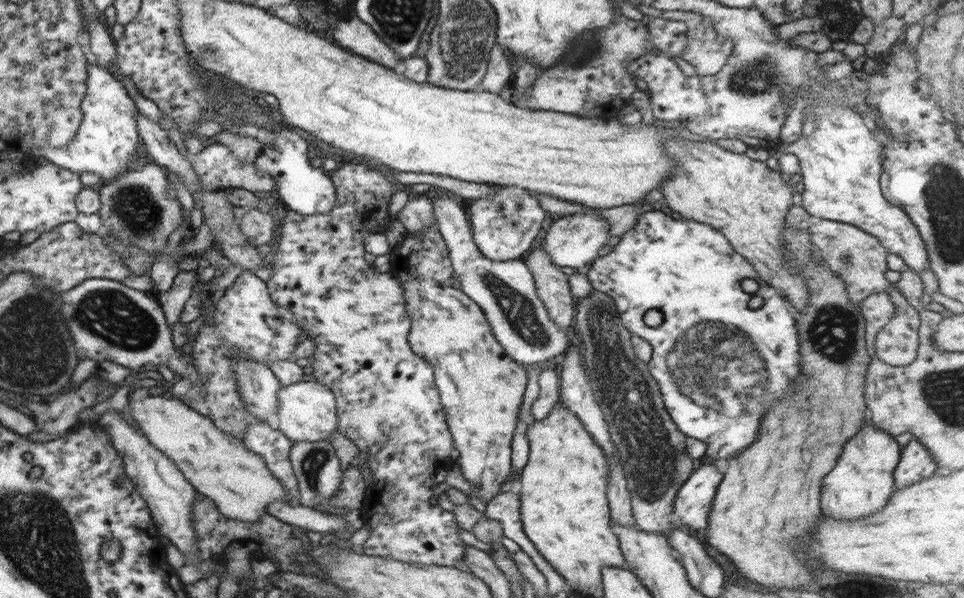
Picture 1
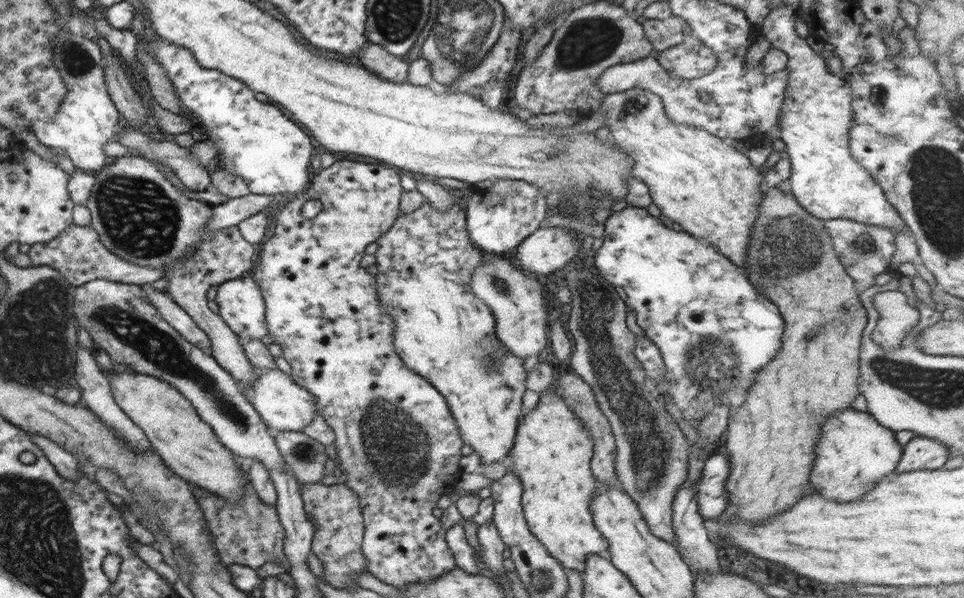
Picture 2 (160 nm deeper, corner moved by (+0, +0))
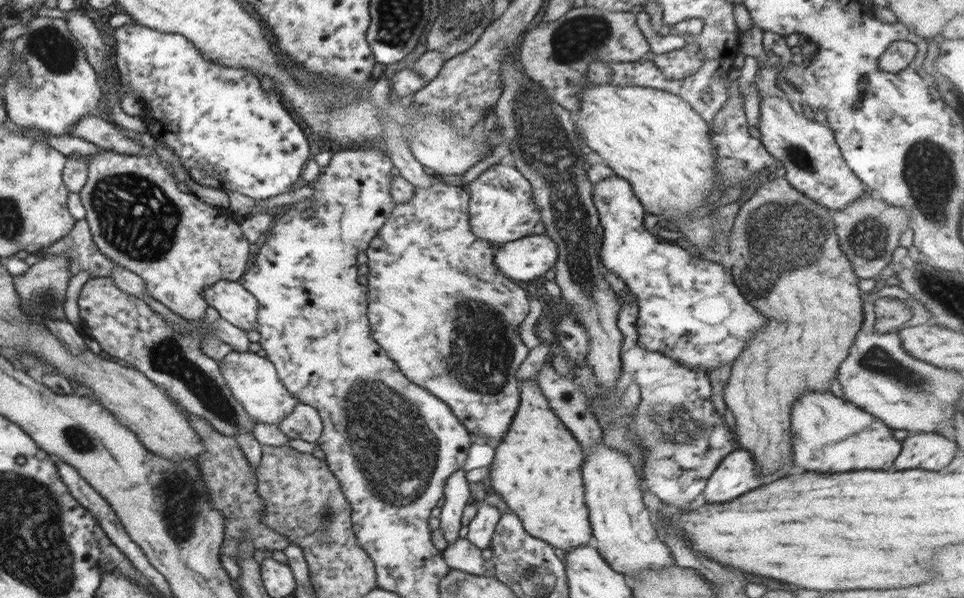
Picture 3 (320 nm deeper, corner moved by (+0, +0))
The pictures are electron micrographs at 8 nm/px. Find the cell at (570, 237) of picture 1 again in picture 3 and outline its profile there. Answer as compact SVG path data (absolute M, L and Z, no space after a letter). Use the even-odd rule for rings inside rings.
M545 234L501 244L495 251L495 267L510 280L528 282L544 276L558 258L556 243Z

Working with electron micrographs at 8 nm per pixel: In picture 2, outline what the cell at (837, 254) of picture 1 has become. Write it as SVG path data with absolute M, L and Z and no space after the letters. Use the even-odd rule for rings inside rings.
M847 218L827 220L825 227L831 234L833 247L839 254L841 263L855 282L862 282L864 288L870 288L875 284L874 278L887 271L897 249L896 234L892 229Z

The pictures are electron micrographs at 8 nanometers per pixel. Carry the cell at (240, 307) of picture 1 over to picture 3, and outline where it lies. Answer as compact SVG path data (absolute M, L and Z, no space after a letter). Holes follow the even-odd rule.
M218 281L202 292L207 305L243 331L255 330L259 304L238 281Z

